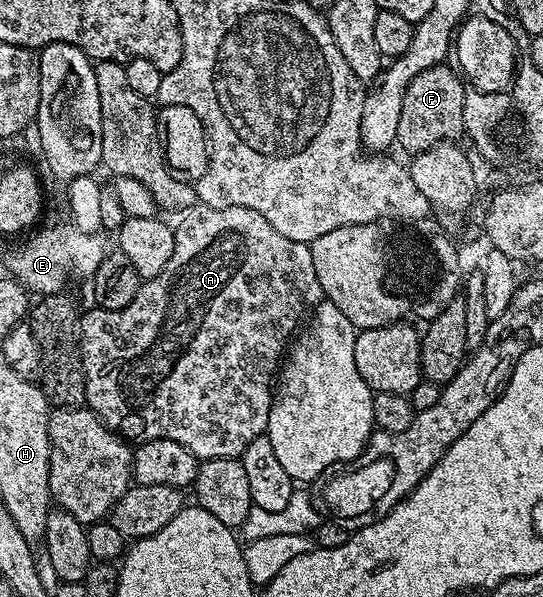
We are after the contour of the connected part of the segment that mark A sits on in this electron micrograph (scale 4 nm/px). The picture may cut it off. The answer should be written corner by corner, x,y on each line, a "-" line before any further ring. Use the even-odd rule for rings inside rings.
196,204
190,210
182,211
180,218
183,219
175,226
173,256
169,260
169,264
165,264
165,268
161,268
161,272
157,276
146,279
140,285
137,296
133,296
131,303
120,310
91,308
88,314
86,311
80,317
77,323
77,349
85,376
85,396
87,397
85,406
124,440
135,438
136,443
158,438
177,440
177,444
189,448
189,452
193,452
200,460
209,458
242,459
245,448
249,448
249,444
253,444
253,440
264,437
271,411
273,379
280,369
281,359
289,346
289,339
300,329
305,315
324,301
323,289
317,280
317,272
313,272
313,256
310,245
281,236
281,232
277,232
277,228
273,228
273,224
269,224
269,220
265,220
265,216
261,216
249,208
240,206
209,208
202,204

